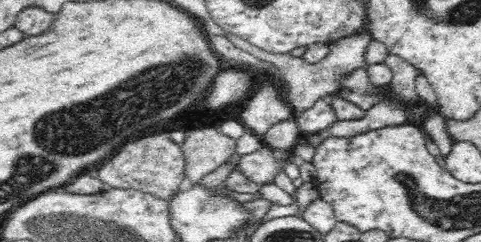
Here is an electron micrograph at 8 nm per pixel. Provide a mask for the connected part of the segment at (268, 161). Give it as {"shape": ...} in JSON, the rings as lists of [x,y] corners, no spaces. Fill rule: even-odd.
{"shape":[[[263,146],[256,152],[242,155],[234,170],[240,171],[248,181],[256,185],[273,183],[275,176],[283,171],[277,157],[299,163],[293,152],[276,152]]]}

